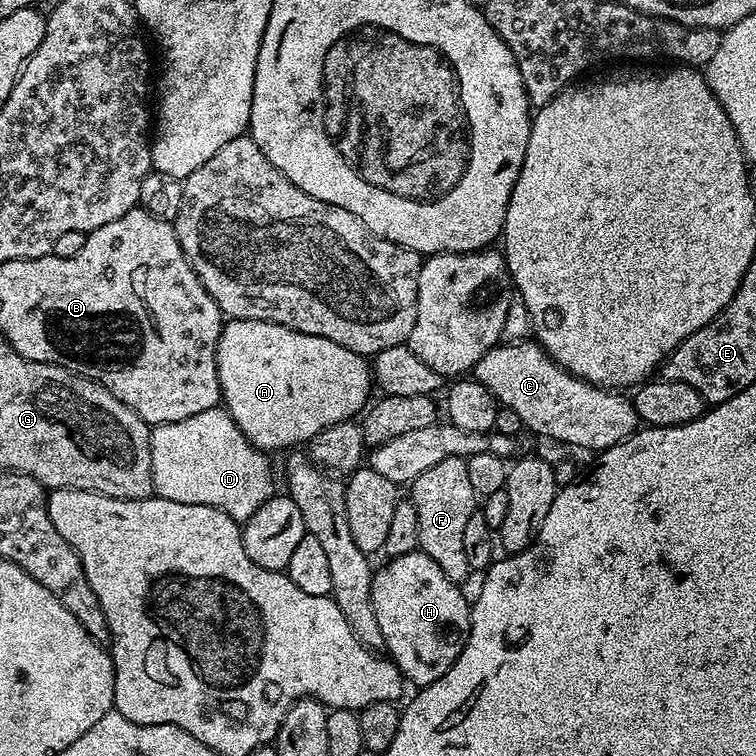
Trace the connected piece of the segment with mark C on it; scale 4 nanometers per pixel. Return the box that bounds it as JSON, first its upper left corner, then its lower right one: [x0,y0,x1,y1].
[474,338,641,454]

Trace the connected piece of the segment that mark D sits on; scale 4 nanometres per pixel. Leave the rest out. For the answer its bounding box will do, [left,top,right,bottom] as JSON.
[151,406,274,522]

